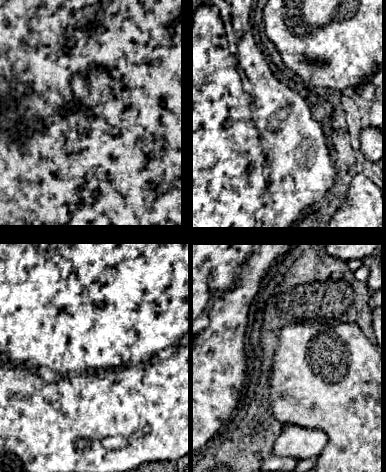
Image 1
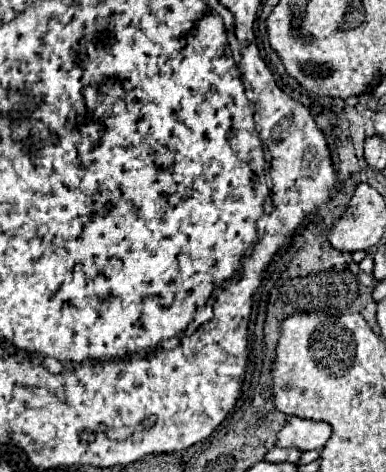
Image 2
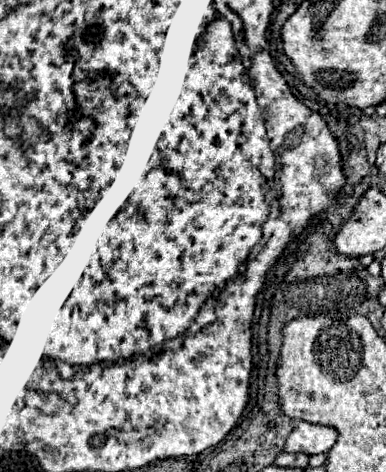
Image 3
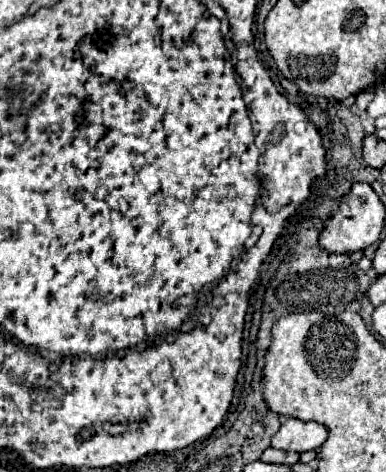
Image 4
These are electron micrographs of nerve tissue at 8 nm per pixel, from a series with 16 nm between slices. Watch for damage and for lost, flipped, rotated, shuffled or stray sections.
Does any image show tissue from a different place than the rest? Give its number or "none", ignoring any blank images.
none

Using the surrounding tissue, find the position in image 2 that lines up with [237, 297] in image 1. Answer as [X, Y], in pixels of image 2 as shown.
[242, 288]

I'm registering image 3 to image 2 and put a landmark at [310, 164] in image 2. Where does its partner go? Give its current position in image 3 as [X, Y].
[322, 170]

